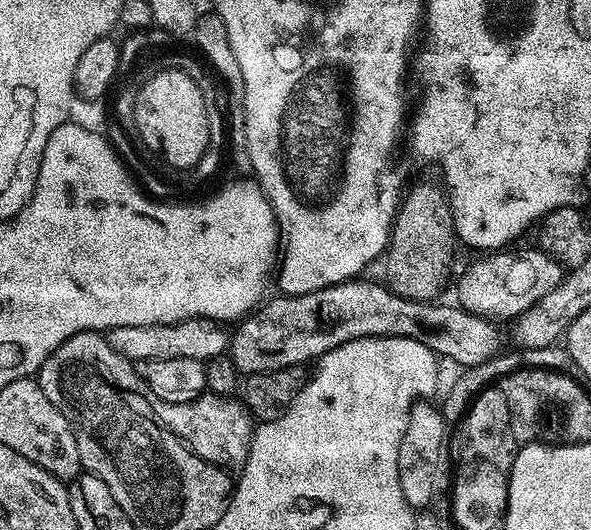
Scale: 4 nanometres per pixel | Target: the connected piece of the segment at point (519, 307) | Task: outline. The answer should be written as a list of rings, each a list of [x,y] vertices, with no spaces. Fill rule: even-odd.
[[[535,247],[525,252],[498,250],[474,263],[462,276],[456,292],[460,295],[459,307],[465,308],[475,316],[486,316],[493,322],[515,321],[526,310],[530,310],[546,294],[564,283],[565,269],[554,258]],[[533,248],[533,249],[532,249]]]

